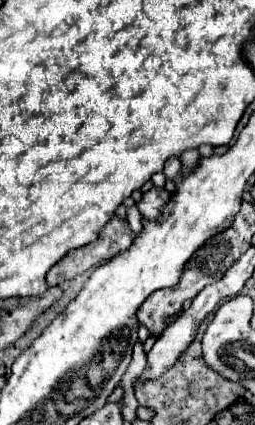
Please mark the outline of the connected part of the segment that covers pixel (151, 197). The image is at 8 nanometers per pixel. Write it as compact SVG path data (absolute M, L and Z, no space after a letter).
M153 187L151 191L143 193L143 199L137 203L137 207L139 207L139 211L141 211L141 215L143 215L145 219L155 221L155 217L159 217L163 205L167 205L169 199L171 199L171 193L169 193L169 191Z

